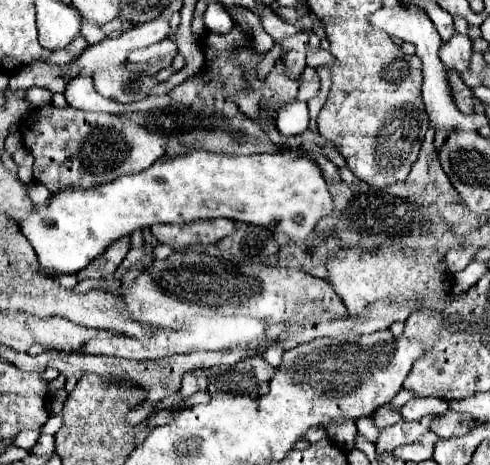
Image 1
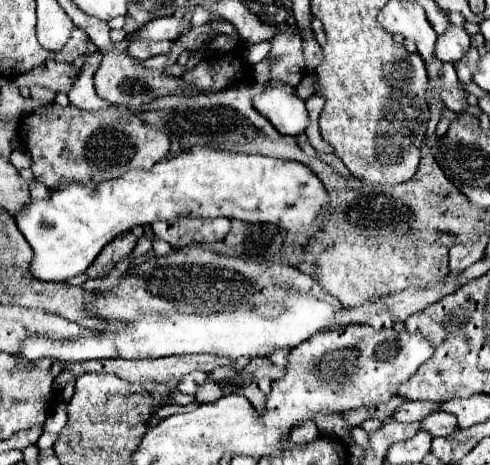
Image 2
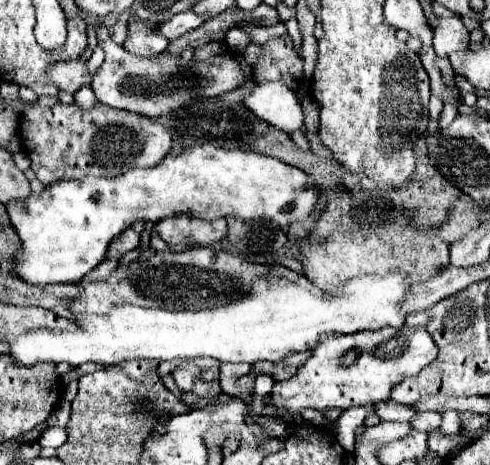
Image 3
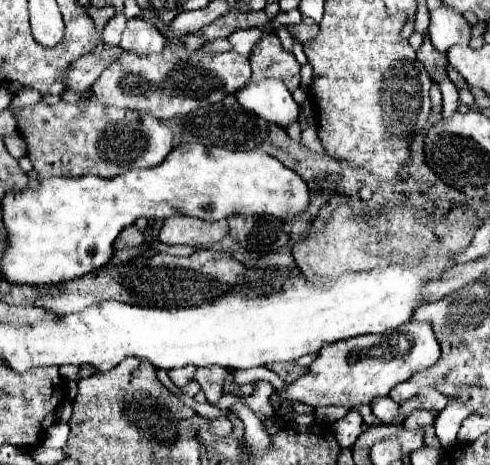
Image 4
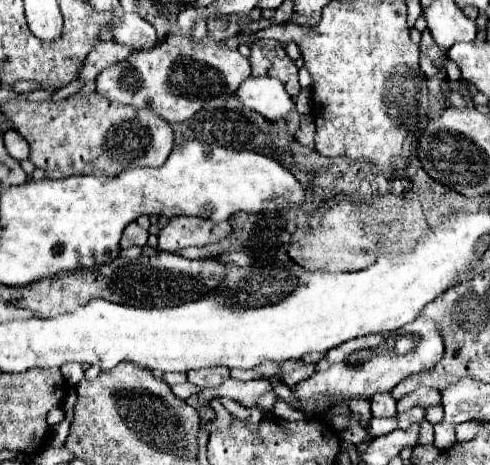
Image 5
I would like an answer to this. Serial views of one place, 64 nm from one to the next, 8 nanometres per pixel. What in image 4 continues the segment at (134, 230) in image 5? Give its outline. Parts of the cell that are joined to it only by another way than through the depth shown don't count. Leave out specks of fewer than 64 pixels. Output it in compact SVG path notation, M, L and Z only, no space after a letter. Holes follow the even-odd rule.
M132 224L132 226L122 230L122 234L114 242L114 248L122 250L122 248L128 248L128 246L140 246L140 244L144 244L144 234Z

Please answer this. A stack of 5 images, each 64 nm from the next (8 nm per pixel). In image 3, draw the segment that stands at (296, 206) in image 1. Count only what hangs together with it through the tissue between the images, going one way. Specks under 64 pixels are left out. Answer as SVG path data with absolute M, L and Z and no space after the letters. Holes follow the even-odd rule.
M210 144L190 146L178 156L168 154L154 168L132 168L116 178L84 176L82 180L58 180L46 186L40 194L30 194L24 200L12 200L12 204L6 204L10 222L20 238L20 252L16 252L14 258L14 274L28 284L72 284L82 280L90 270L104 262L112 238L130 228L136 220L160 222L176 214L190 214L204 220L216 220L222 216L238 216L242 220L268 218L280 226L288 226L296 220L306 220L316 200L318 192L308 174L276 158L256 152L224 150Z

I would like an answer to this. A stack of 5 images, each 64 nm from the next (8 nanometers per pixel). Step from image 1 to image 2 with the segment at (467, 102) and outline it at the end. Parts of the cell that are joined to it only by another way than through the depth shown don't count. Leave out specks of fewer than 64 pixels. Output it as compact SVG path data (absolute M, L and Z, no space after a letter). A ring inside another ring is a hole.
M438 58L426 62L426 70L430 74L430 80L432 80L432 86L434 90L440 94L442 102L446 106L452 106L454 112L464 112L466 110L466 92L456 76L456 70L452 64L444 64L440 62Z

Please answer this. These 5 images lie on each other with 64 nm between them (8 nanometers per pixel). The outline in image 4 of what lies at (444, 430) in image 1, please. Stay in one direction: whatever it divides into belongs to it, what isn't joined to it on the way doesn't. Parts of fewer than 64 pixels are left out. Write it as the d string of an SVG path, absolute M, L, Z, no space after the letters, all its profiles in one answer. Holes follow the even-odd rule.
M414 410L406 420L404 420L404 428L406 430L414 430L414 428L424 428L428 424L434 424L434 414L430 410Z

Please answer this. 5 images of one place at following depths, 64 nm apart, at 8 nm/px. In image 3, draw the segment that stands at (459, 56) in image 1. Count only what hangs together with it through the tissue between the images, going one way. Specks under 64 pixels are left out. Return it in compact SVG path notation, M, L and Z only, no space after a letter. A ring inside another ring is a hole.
M438 16L438 26L434 28L434 50L438 56L448 56L456 50L466 50L470 42L470 32L458 16Z

